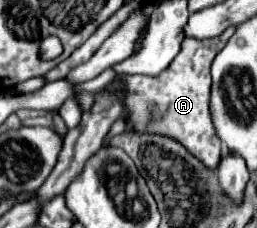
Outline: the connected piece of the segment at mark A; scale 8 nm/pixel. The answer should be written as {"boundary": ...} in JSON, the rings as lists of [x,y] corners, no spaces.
{"boundary":[[[228,27],[222,35],[214,39],[186,37],[186,41],[182,41],[182,53],[178,53],[178,57],[174,57],[166,73],[160,73],[158,77],[116,75],[114,83],[124,87],[122,119],[126,121],[126,129],[150,135],[162,133],[162,137],[170,137],[176,143],[180,143],[206,169],[218,169],[222,145],[214,137],[214,129],[210,127],[210,65],[214,57],[224,49],[226,41],[232,37],[234,31],[236,27]]]}

